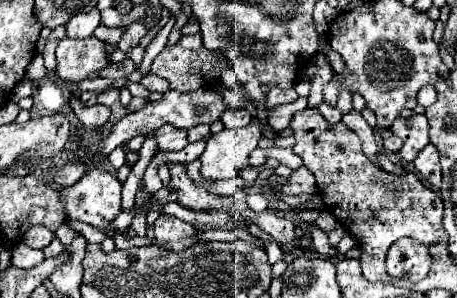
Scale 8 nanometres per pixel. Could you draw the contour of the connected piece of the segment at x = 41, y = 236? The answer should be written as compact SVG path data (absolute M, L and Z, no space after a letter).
M34 225L28 229L28 233L24 233L22 241L28 245L28 247L34 247L34 249L44 249L50 241L54 239L54 233L48 231L44 225Z

